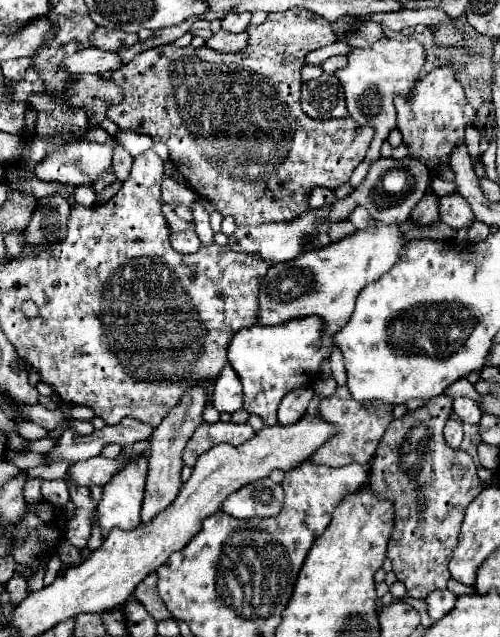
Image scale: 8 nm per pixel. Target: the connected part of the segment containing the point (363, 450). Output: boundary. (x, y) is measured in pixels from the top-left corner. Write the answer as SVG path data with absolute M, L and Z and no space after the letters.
M342 385L334 391L332 397L326 397L318 405L318 415L334 425L334 437L328 439L312 457L312 463L324 463L328 467L344 467L348 463L364 463L374 457L376 447L388 427L392 417L392 405L384 401L372 401L372 403L360 403L354 401L348 387Z

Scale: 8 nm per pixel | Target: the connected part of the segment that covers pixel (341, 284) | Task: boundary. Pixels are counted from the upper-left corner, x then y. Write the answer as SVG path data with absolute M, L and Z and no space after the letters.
M376 221L374 227L330 243L324 249L308 249L292 261L270 265L258 293L258 323L282 325L314 315L322 319L326 335L338 333L350 321L358 293L390 271L404 245L406 241L398 227Z

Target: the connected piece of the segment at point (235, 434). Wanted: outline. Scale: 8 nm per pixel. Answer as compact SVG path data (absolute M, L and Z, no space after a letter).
M222 421L202 423L194 431L192 439L188 441L188 447L184 449L184 463L194 465L196 459L204 451L212 449L218 443L230 443L230 445L236 447L236 445L246 443L252 437L254 437L254 429L248 423L244 423L244 425L238 425L238 423L232 423L232 421L230 423L222 423Z

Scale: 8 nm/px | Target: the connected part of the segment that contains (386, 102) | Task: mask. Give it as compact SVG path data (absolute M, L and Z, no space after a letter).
M382 37L368 47L362 49L354 47L348 53L348 65L334 73L344 87L344 97L350 117L368 119L368 125L376 129L372 147L368 149L366 155L368 163L374 163L380 157L382 143L386 141L392 127L396 127L396 109L392 103L394 95L408 95L408 91L412 91L412 87L418 81L416 75L420 73L422 65L424 65L424 47L416 39L394 41Z

